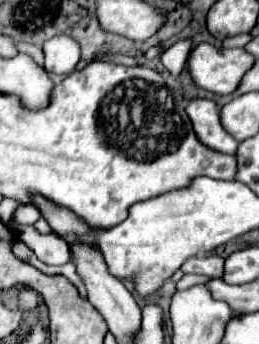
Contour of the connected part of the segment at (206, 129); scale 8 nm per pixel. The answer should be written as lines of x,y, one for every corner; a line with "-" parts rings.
192,99
186,107
186,113
192,121
194,133
202,145
206,145
212,151
234,155
238,141
232,139
222,127
220,127
220,109
210,99

